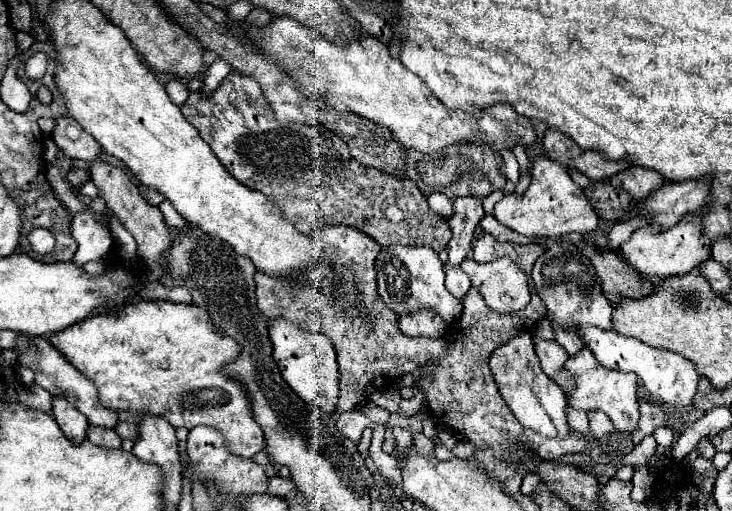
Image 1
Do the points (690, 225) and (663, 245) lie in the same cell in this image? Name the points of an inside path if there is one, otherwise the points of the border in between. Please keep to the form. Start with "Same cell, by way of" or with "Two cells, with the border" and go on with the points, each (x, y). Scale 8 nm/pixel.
Same cell, by way of (676, 234), (664, 246)

